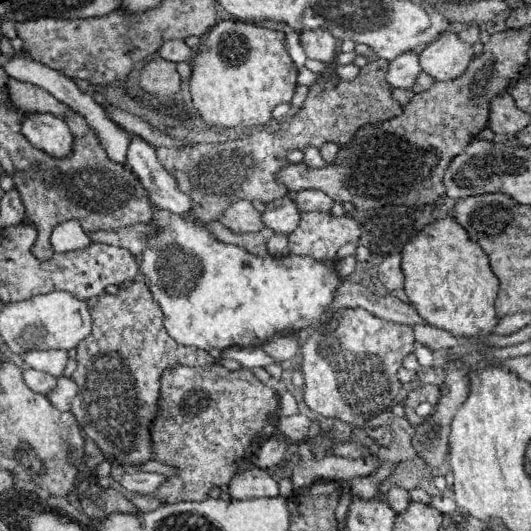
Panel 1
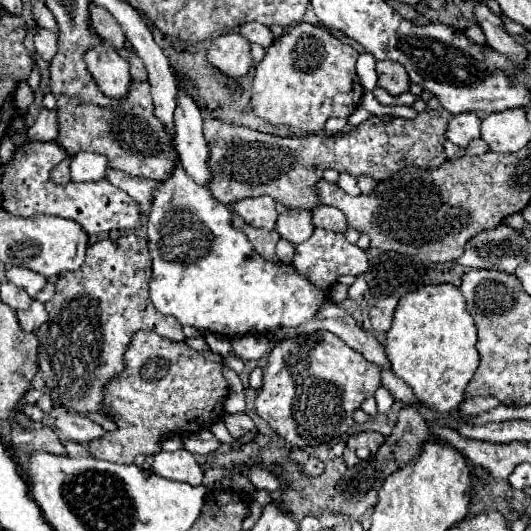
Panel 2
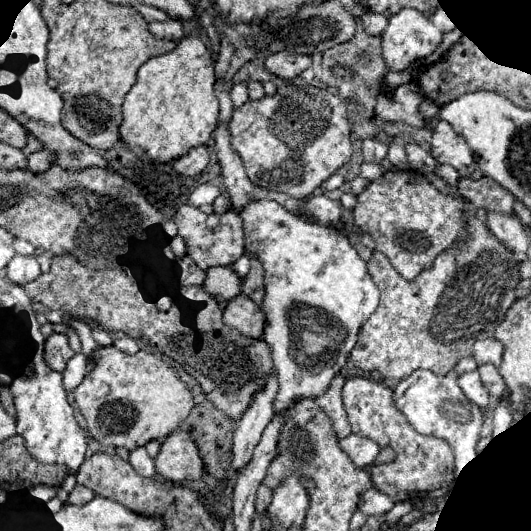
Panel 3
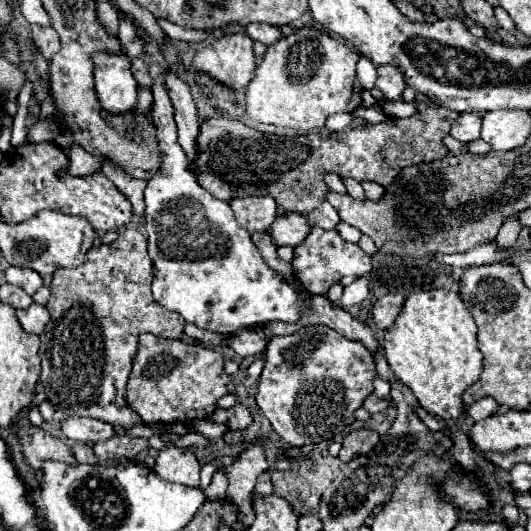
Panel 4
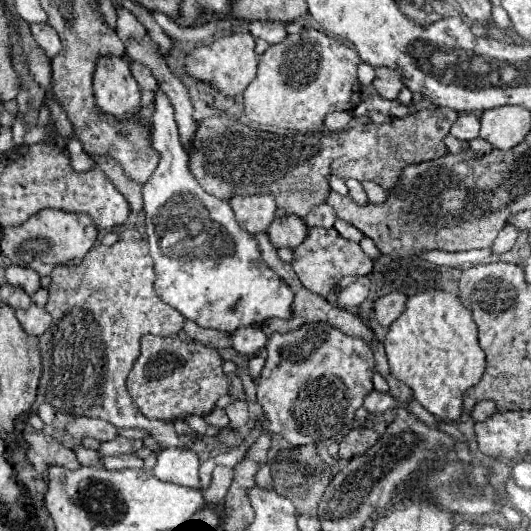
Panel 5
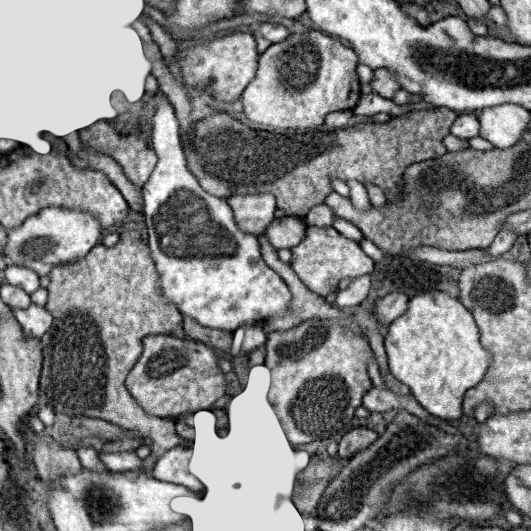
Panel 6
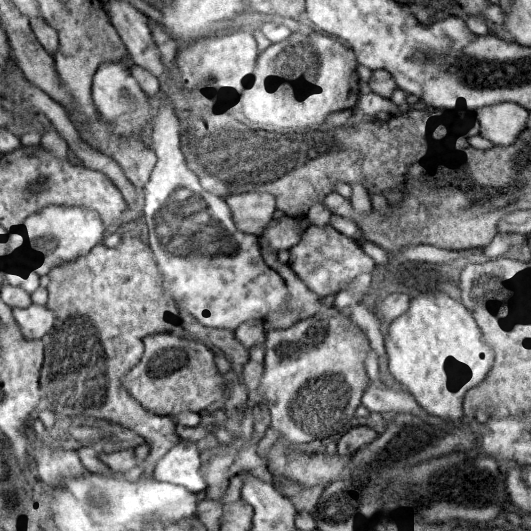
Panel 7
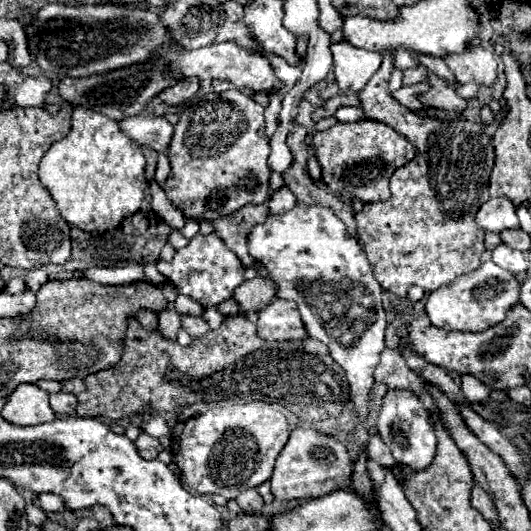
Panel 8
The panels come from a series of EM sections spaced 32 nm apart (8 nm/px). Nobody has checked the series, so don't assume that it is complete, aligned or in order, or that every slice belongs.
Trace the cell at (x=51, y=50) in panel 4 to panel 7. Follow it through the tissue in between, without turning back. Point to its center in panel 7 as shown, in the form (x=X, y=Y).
(x=48, y=37)

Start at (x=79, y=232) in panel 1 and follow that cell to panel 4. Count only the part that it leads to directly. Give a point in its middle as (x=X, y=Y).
(x=82, y=163)

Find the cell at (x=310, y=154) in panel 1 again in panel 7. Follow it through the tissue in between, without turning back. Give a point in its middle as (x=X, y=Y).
(x=361, y=197)

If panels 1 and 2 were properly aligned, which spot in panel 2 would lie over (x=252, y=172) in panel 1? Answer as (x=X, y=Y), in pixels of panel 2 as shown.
(x=285, y=173)

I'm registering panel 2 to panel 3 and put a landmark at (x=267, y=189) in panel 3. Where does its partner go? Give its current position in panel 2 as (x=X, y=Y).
(x=306, y=330)

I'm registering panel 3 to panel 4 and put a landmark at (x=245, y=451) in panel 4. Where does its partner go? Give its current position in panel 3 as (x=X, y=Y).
(x=385, y=123)

